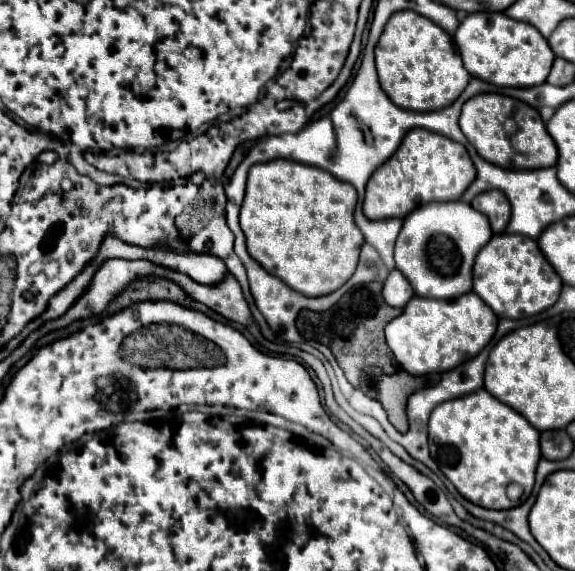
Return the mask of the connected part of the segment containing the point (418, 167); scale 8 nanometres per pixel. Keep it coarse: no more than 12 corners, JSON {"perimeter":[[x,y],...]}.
{"perimeter":[[413,128],[375,170],[363,212],[405,218],[475,180],[463,144]]}

